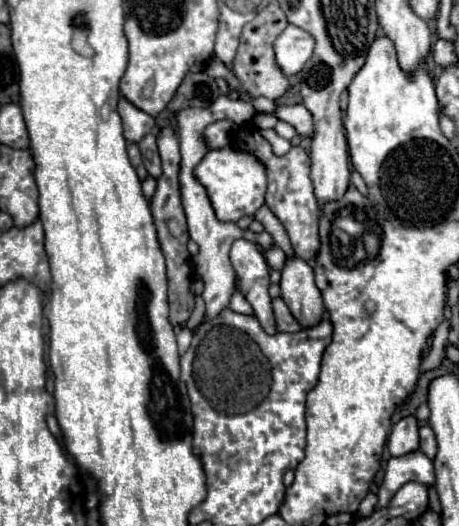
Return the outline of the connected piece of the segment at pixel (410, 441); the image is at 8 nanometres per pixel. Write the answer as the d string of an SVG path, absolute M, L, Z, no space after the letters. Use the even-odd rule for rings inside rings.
M414 416L402 418L388 438L388 452L390 456L410 454L410 450L418 450L418 424Z

